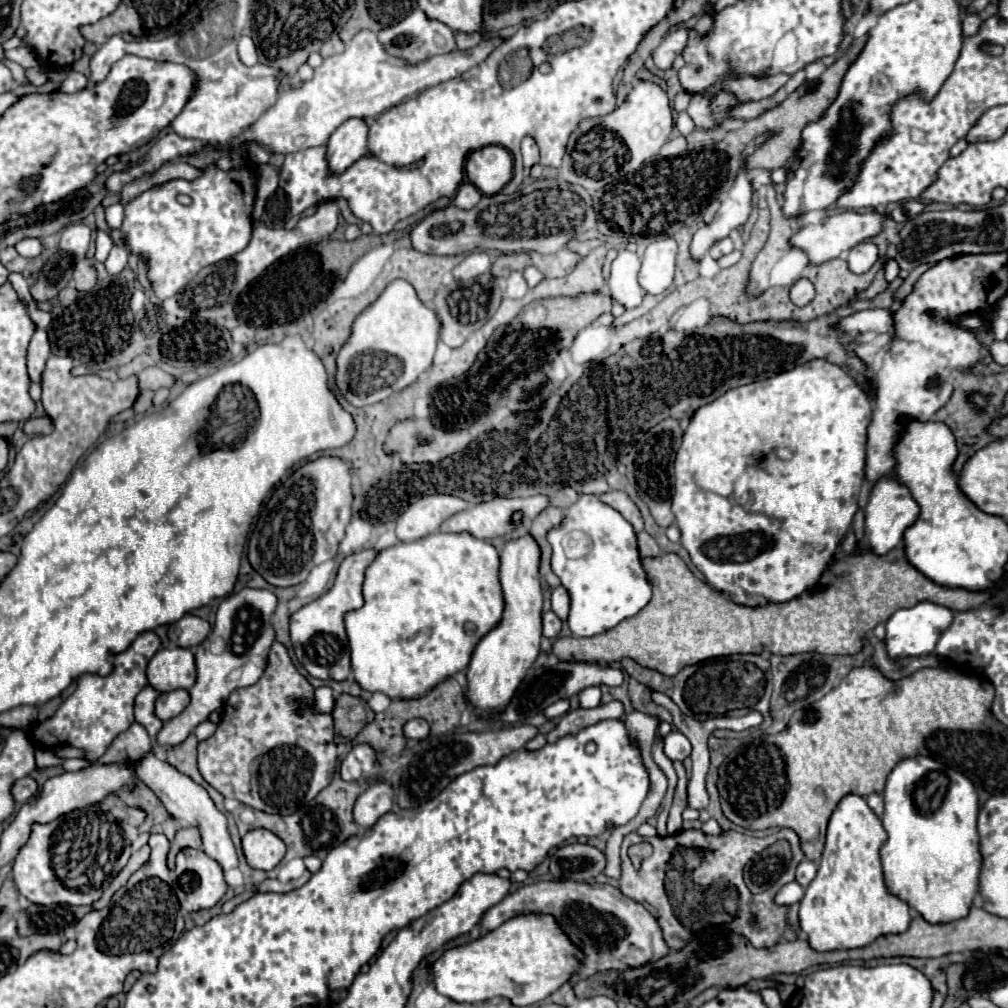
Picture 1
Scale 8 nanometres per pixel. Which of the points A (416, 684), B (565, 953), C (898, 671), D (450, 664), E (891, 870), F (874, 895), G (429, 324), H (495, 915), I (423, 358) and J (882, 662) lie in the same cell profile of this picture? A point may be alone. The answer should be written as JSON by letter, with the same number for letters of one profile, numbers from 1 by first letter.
{"A":1,"B":2,"C":3,"D":1,"E":4,"F":5,"G":6,"H":7,"I":6,"J":3}

